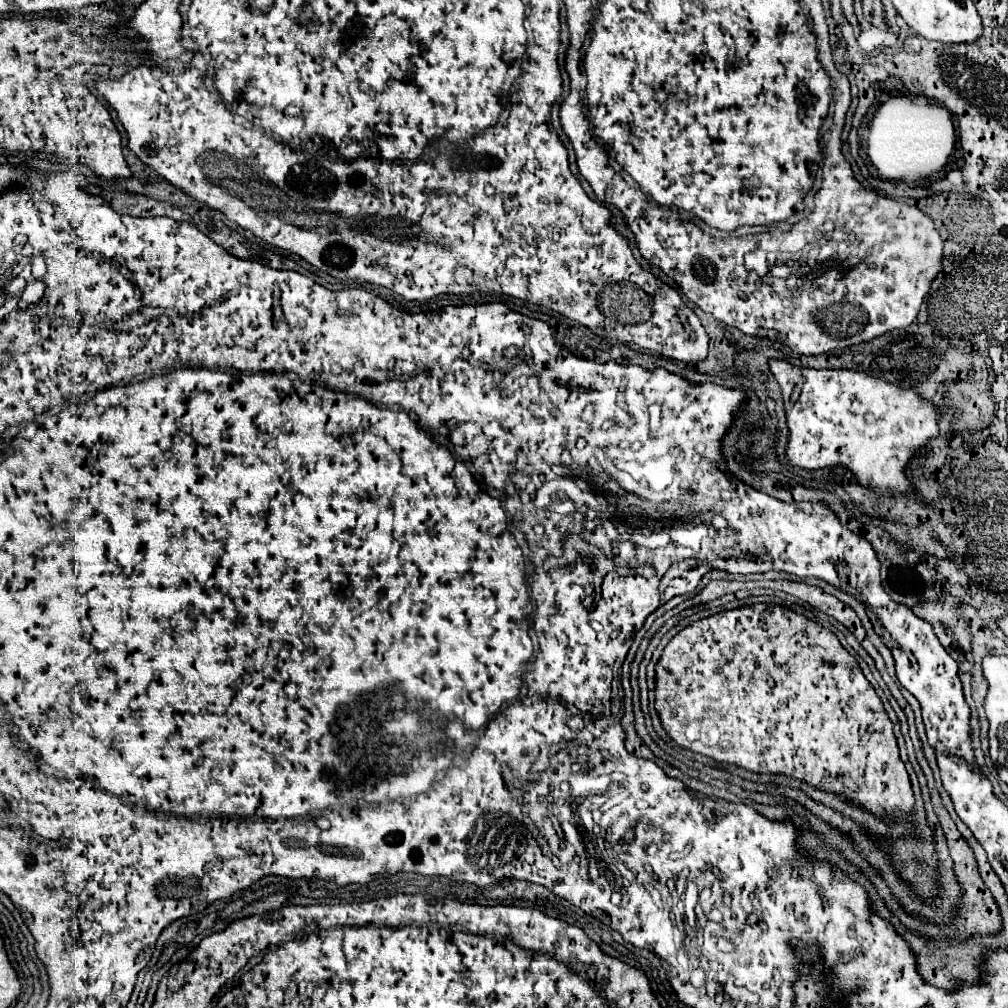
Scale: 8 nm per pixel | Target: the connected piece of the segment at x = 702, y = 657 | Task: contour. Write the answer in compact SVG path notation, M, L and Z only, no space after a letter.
M752 604L752 606L742 606L736 610L718 612L718 614L712 614L710 618L704 618L704 620L698 620L698 622L686 626L682 632L678 632L668 642L668 646L664 648L664 652L656 664L656 690L654 692L656 692L654 706L660 716L662 728L684 750L708 756L720 764L734 764L734 766L744 768L754 774L782 774L782 776L796 778L812 788L820 788L824 792L836 794L836 796L844 798L846 802L870 812L872 816L884 818L886 822L910 820L914 814L912 784L910 784L908 772L904 768L904 762L900 760L900 754L898 754L896 736L892 732L892 722L890 722L888 714L884 712L884 706L882 706L876 690L862 674L854 656L850 656L842 648L842 644L830 630L818 626L816 622L808 620L802 614L796 614L794 610L790 610L786 606Z

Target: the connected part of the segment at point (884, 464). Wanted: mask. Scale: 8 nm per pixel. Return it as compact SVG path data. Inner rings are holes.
M770 360L770 370L782 386L790 440L788 440L788 462L792 466L818 470L830 466L848 466L860 484L870 484L878 490L892 488L900 494L908 492L908 480L902 474L906 462L912 454L926 444L926 440L938 436L938 410L922 400L914 390L904 390L886 380L874 378L866 372L854 370L814 370L814 368L796 368L784 360ZM802 382L802 390L796 402L792 402L794 386Z

